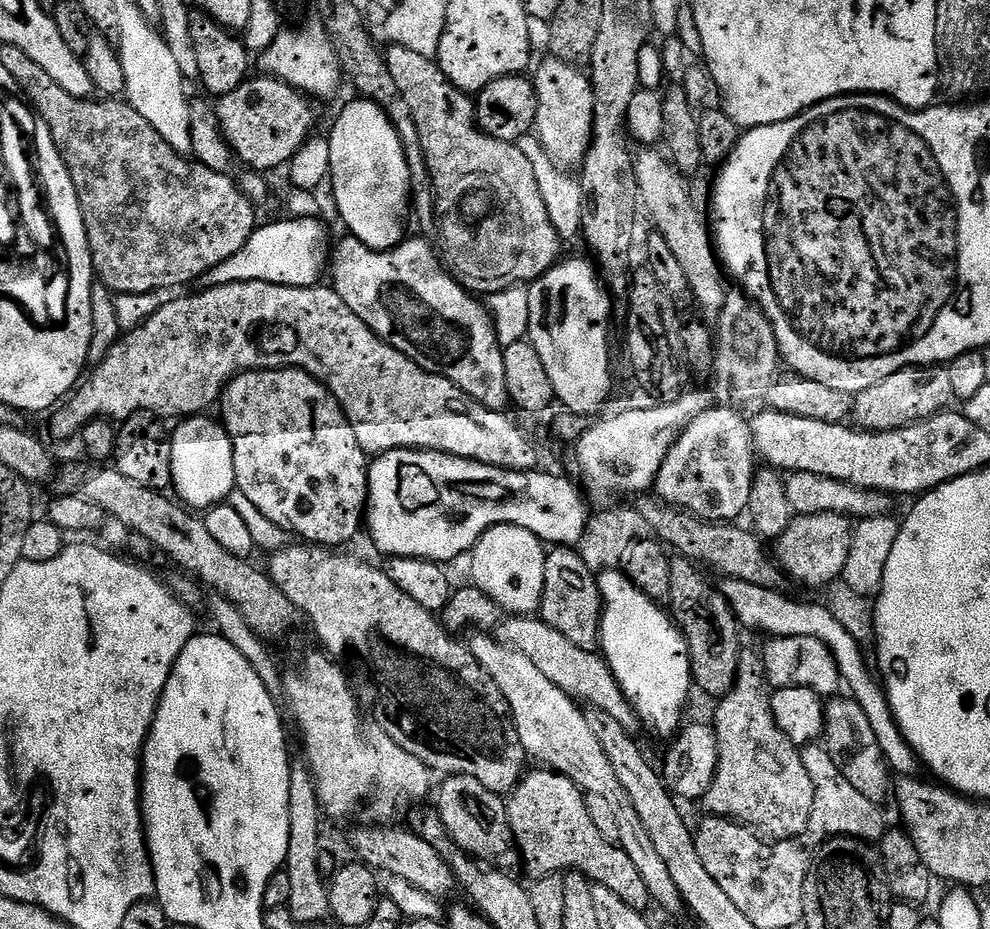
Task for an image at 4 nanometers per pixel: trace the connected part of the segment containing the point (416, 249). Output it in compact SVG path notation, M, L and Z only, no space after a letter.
M348 234L345 235L345 237L345 240L340 240L337 244L335 241L334 247L330 252L330 276L332 272L330 287L336 291L338 298L342 298L342 302L346 302L346 306L350 306L350 310L352 310L358 318L362 318L362 322L366 322L366 326L370 326L370 330L378 339L384 340L390 346L394 346L394 350L406 354L406 358L413 360L422 370L432 372L436 376L441 376L450 382L454 382L454 386L458 386L464 391L469 400L477 400L478 403L484 404L487 408L493 410L504 410L504 407L509 407L510 401L508 391L506 390L506 376L504 370L504 349L501 348L498 338L496 337L496 328L492 324L492 317L487 307L485 307L473 293L467 292L460 283L451 277L444 267L441 257L438 255L437 249L433 247L433 245L431 248L424 240L405 238L400 241L400 244L396 248L390 248L387 252L376 252L373 248L367 248L367 246L354 235Z

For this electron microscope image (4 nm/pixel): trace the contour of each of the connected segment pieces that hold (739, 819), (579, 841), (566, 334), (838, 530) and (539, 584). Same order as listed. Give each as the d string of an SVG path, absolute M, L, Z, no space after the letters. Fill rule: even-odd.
M748 650L741 651L736 670L736 682L726 695L719 701L716 708L716 746L718 748L718 762L716 777L706 790L702 807L713 812L713 817L723 818L728 822L735 822L751 828L757 836L769 841L794 840L807 832L810 822L810 810L814 806L814 784L806 774L806 766L802 766L800 748L782 734L780 727L774 722L770 707L770 696L766 691L764 666L759 655Z
M540 766L537 769L537 772L525 771L524 777L506 800L510 830L516 851L520 854L522 868L532 875L533 881L540 880L543 876L563 874L575 869L593 884L614 890L614 894L618 894L618 898L622 898L622 902L626 902L630 910L647 913L648 904L653 903L653 898L650 890L646 890L646 881L642 879L642 874L638 874L634 862L626 855L626 850L622 850L619 844L602 838L598 826L594 826L594 821L590 819L590 810L586 810L585 793L581 792L577 784L570 782L570 778L553 772L551 768Z
M561 259L545 276L539 276L527 285L530 298L527 339L534 350L538 350L546 374L550 374L550 382L556 391L555 399L559 403L561 400L569 413L581 418L588 418L591 412L598 411L612 392L612 348L608 345L608 319L612 316L612 308L608 302L609 293L598 279L597 269L589 264L584 260Z
M829 512L796 516L786 526L785 532L774 540L774 559L791 579L793 576L808 588L820 588L831 580L839 581L844 575L853 527L849 517Z
M494 526L488 528L486 534L480 536L479 542L470 553L472 559L472 580L471 583L482 594L486 594L505 613L514 616L531 616L539 609L542 590L544 589L544 575L546 566L544 558L546 555L545 545L530 530L522 530L522 526Z

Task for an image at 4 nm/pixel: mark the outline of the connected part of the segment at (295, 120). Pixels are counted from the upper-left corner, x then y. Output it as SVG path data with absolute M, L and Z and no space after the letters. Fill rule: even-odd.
M267 74L253 75L245 80L238 90L230 90L230 94L219 97L215 101L216 118L220 129L224 131L226 142L230 146L233 157L245 164L245 169L256 174L269 174L275 168L283 169L298 154L298 150L313 135L316 124L316 112L312 109L313 101L299 92L297 88L290 87L284 80Z

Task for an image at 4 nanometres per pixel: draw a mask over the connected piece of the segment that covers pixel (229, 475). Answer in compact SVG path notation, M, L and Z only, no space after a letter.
M197 414L179 421L170 436L171 487L176 488L179 503L189 509L207 510L225 503L235 489L234 456L232 443L223 423L208 414Z

